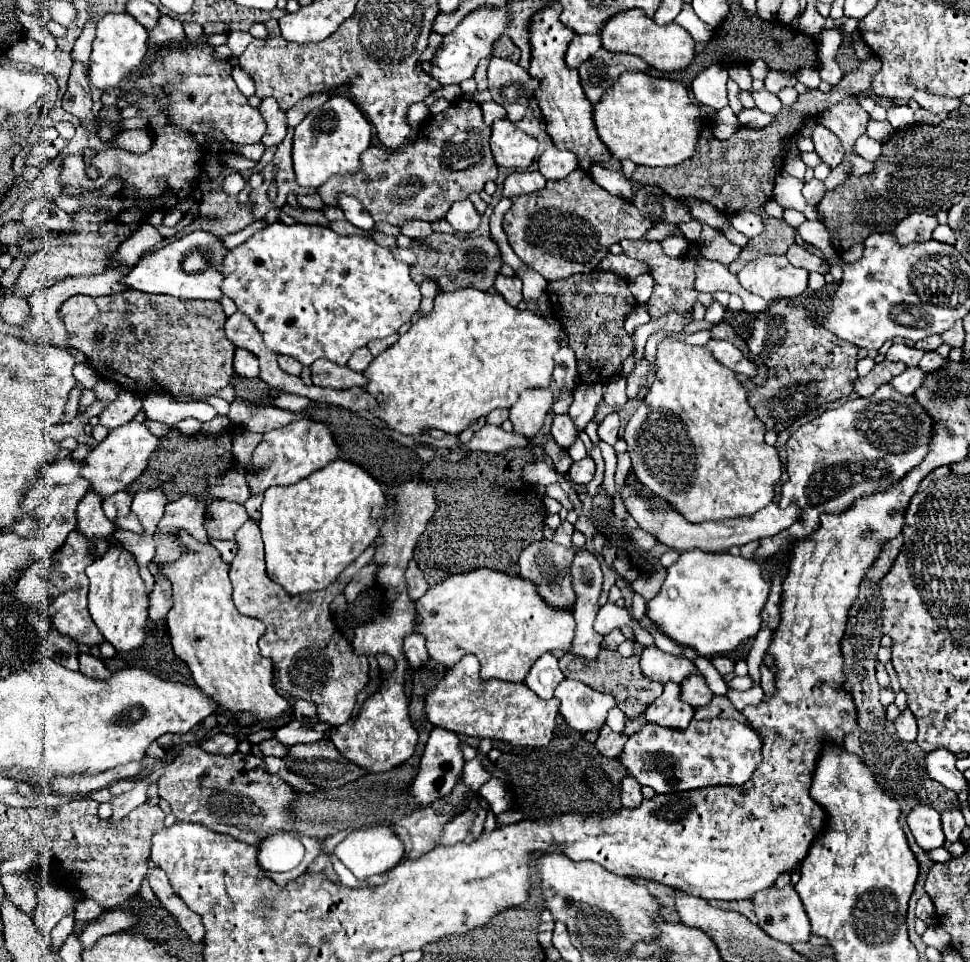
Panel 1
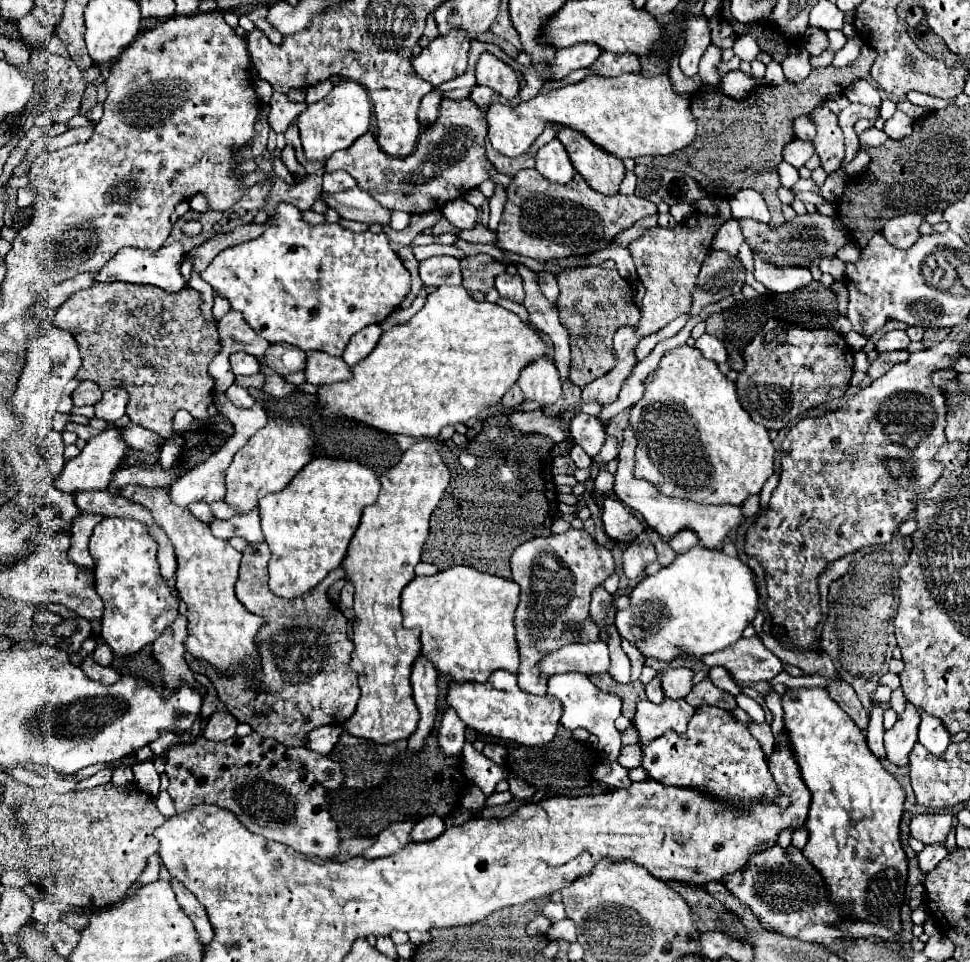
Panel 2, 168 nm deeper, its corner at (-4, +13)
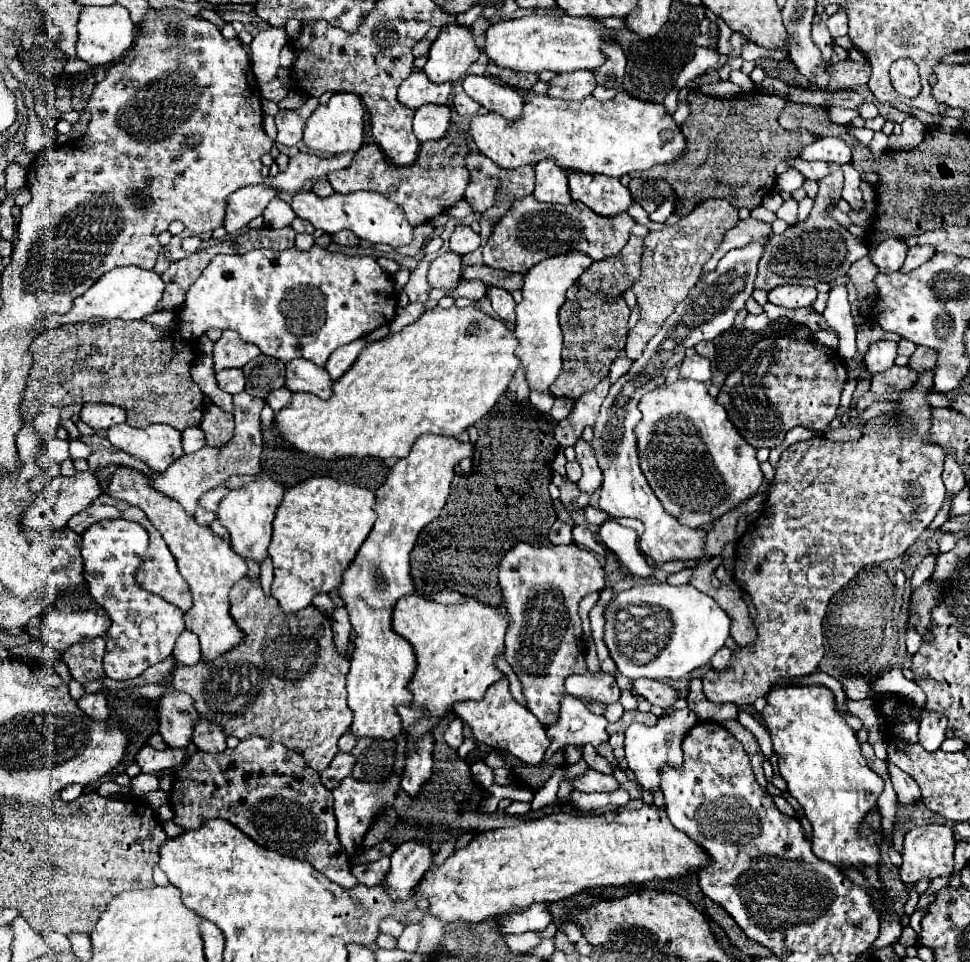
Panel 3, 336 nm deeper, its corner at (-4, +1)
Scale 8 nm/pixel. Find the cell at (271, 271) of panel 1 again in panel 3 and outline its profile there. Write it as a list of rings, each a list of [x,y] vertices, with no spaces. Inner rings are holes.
[[[312,246],[306,252],[290,250],[250,250],[246,254],[224,256],[218,254],[200,274],[200,278],[186,292],[184,308],[178,316],[178,332],[182,338],[200,338],[210,328],[238,330],[244,342],[256,344],[262,354],[290,362],[294,358],[306,358],[316,366],[324,366],[330,352],[368,336],[372,330],[390,322],[384,316],[386,306],[396,300],[392,278],[382,272],[378,262],[370,256],[346,256],[328,252],[320,246]]]

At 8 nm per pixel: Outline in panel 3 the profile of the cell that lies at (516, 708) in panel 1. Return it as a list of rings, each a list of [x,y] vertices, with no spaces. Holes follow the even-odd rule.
[[[500,678],[498,682],[494,682],[488,688],[482,702],[456,702],[454,712],[462,722],[466,722],[470,726],[470,730],[478,742],[484,742],[484,744],[492,746],[494,750],[510,752],[526,764],[538,764],[542,760],[546,748],[550,746],[546,728],[538,722],[538,718],[530,710],[526,710],[512,698],[506,678]]]

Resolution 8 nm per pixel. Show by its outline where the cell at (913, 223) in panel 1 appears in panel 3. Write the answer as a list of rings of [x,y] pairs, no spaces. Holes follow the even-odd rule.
[[[888,238],[876,250],[870,252],[872,264],[884,274],[898,272],[904,264],[904,258],[906,258],[906,244],[904,240],[898,238]]]

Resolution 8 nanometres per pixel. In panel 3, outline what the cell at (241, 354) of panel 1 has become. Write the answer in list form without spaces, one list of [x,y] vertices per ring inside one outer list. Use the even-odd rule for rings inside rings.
[[[230,368],[230,370],[216,372],[216,382],[228,394],[238,394],[238,392],[244,390],[244,376],[242,376],[240,368],[234,368],[234,370]]]

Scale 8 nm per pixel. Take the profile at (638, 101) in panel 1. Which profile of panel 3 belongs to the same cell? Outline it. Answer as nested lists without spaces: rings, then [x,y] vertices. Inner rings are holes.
[[[618,92],[618,96],[608,102],[598,102],[594,96],[588,96],[582,102],[534,96],[524,102],[524,110],[516,120],[506,120],[494,112],[474,116],[468,134],[486,158],[506,170],[552,158],[566,172],[620,178],[634,170],[648,170],[656,164],[666,164],[684,150],[684,136],[672,116],[666,114],[664,106],[634,100],[626,92]],[[552,122],[564,122],[564,142],[556,138],[554,130],[550,130]]]

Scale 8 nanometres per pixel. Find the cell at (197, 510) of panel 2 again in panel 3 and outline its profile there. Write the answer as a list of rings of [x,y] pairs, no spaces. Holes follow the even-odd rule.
[[[246,392],[234,394],[234,420],[236,432],[232,440],[222,448],[204,446],[194,454],[184,454],[170,468],[164,470],[162,476],[152,476],[156,488],[166,496],[174,496],[190,514],[194,514],[198,500],[204,492],[226,482],[226,478],[234,474],[256,474],[260,472],[260,452],[262,452],[262,432],[260,432],[260,410],[264,408],[262,398],[254,398]]]

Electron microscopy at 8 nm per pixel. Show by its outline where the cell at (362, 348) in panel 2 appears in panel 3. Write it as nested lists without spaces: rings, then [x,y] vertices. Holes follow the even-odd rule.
[[[360,338],[360,340],[354,340],[354,344],[346,344],[342,348],[338,348],[338,352],[332,352],[330,354],[330,360],[324,364],[326,372],[330,374],[332,380],[340,378],[352,364],[354,360],[358,358],[358,354],[362,352],[362,348],[366,344],[370,344],[372,340],[366,340],[366,338]]]

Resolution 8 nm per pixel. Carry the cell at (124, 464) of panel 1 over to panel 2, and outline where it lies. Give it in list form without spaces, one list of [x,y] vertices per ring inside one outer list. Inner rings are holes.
[[[110,426],[108,430],[90,438],[82,448],[82,452],[64,464],[64,470],[58,476],[58,480],[54,480],[54,484],[64,492],[106,490],[112,474],[116,472],[116,468],[122,464],[122,460],[128,456],[130,450],[132,450],[130,444],[124,442],[124,426]]]

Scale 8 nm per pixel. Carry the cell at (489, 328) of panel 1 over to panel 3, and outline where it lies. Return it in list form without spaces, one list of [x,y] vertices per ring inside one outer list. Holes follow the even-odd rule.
[[[436,306],[400,332],[368,344],[350,370],[334,380],[332,396],[328,400],[320,400],[306,392],[294,392],[290,404],[274,412],[274,426],[290,448],[320,460],[368,456],[406,458],[412,444],[422,434],[456,436],[494,408],[520,364],[516,346],[518,340],[514,332],[502,324],[502,320],[492,318],[474,306]]]

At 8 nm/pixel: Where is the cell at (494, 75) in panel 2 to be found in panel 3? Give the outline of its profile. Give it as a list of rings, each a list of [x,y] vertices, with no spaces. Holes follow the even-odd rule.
[[[466,76],[462,88],[482,108],[496,112],[506,120],[514,120],[522,112],[522,98],[518,92],[506,88],[504,84],[498,84],[488,76]]]

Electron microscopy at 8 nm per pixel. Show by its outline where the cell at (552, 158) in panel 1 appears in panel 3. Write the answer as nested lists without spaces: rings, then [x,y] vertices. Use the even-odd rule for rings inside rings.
[[[542,160],[536,166],[536,188],[534,198],[538,202],[548,204],[570,204],[570,190],[568,190],[568,176],[558,168],[554,160]]]

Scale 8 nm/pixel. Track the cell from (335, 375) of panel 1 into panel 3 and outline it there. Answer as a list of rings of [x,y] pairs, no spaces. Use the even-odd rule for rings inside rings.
[[[296,358],[286,364],[284,388],[290,388],[292,392],[310,392],[322,400],[328,400],[332,394],[332,380],[322,366]]]

